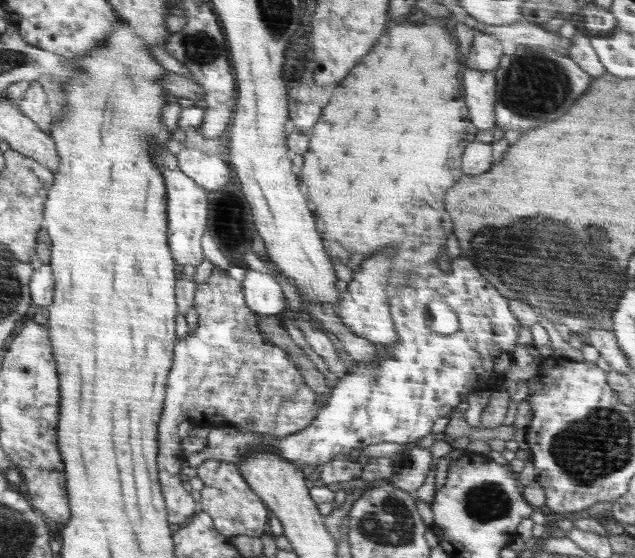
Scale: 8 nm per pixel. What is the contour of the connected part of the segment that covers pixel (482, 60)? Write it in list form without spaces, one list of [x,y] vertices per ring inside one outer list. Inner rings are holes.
[[[483,33],[476,34],[467,56],[467,69],[494,71],[505,54],[499,38]]]

